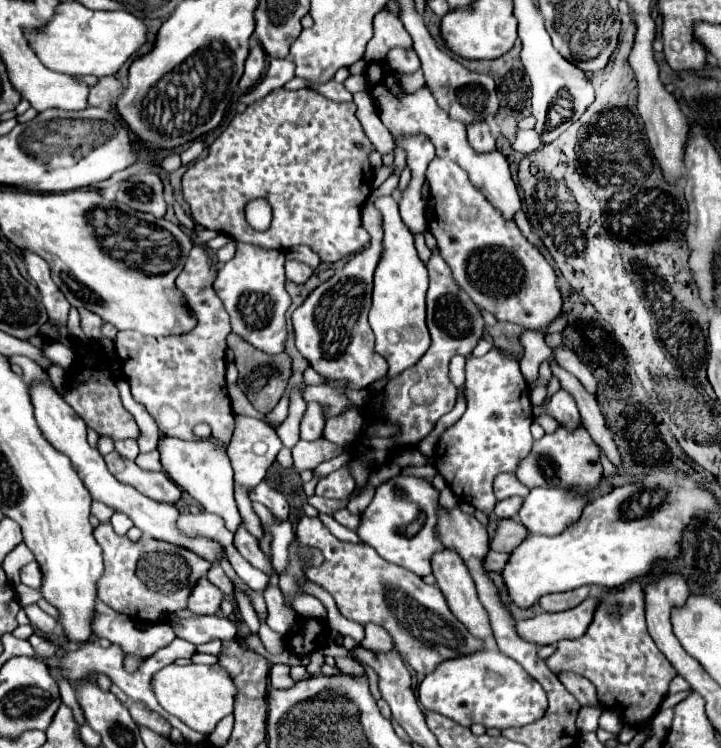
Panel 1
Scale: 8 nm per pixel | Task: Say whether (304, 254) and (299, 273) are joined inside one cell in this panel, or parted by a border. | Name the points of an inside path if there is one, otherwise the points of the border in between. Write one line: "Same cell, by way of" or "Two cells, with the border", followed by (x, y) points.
Two cells, with the border (287, 259), (303, 262), (304, 264), (310, 266), (310, 268), (315, 269)

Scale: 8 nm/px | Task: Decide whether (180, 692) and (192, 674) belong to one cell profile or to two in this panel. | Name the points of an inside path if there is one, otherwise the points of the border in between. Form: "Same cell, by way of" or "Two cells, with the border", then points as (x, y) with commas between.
Same cell, by way of (189, 683)

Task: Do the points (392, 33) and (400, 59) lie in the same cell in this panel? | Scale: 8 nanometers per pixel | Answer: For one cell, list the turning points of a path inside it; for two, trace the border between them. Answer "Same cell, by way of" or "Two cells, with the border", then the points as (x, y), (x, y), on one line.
Two cells, with the border (384, 61), (386, 54), (392, 48), (413, 49)

